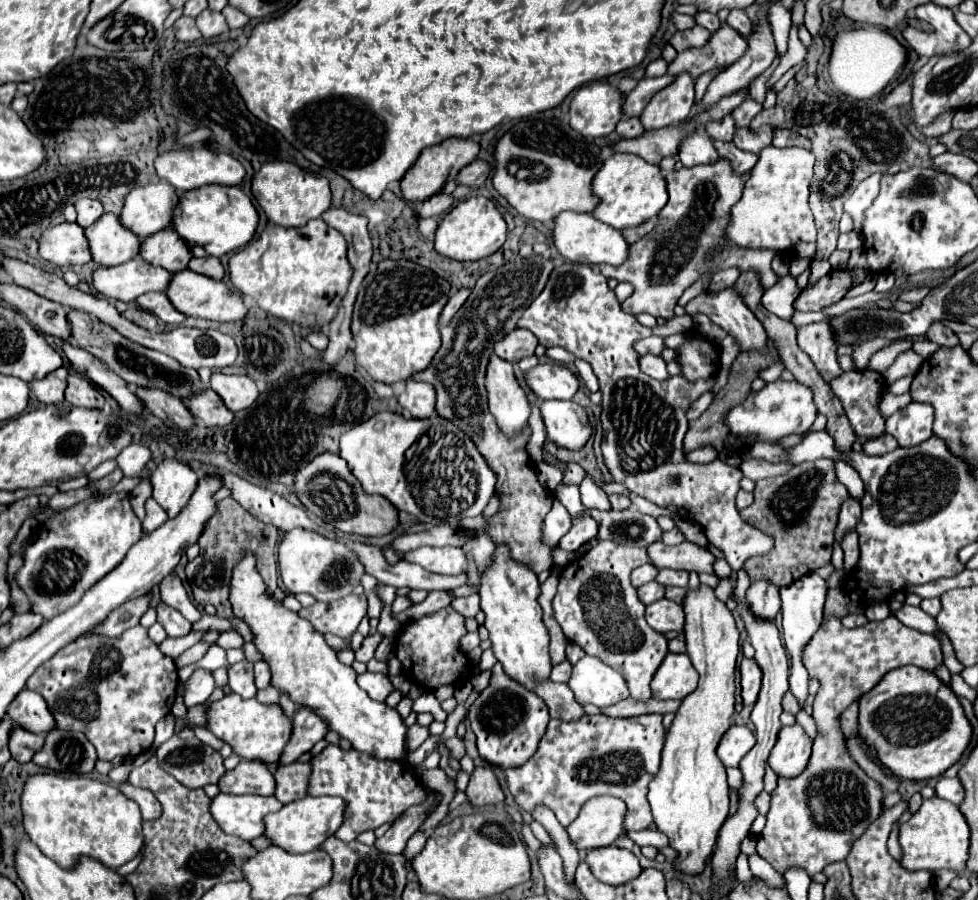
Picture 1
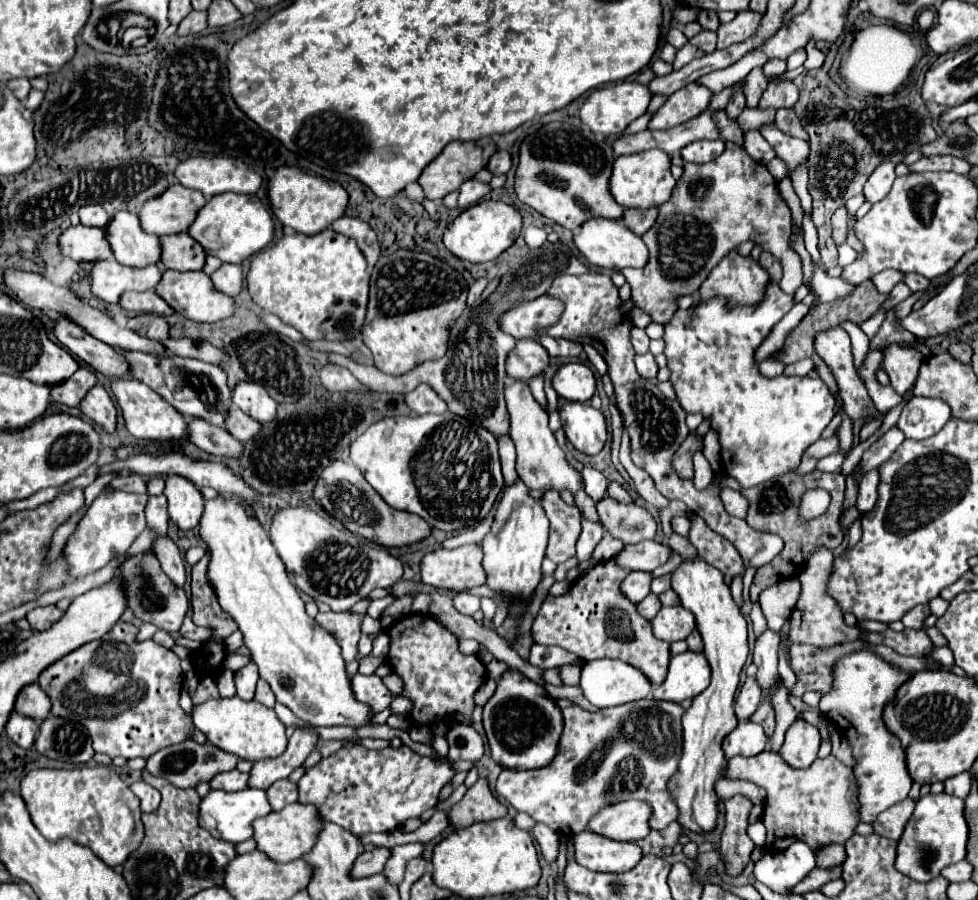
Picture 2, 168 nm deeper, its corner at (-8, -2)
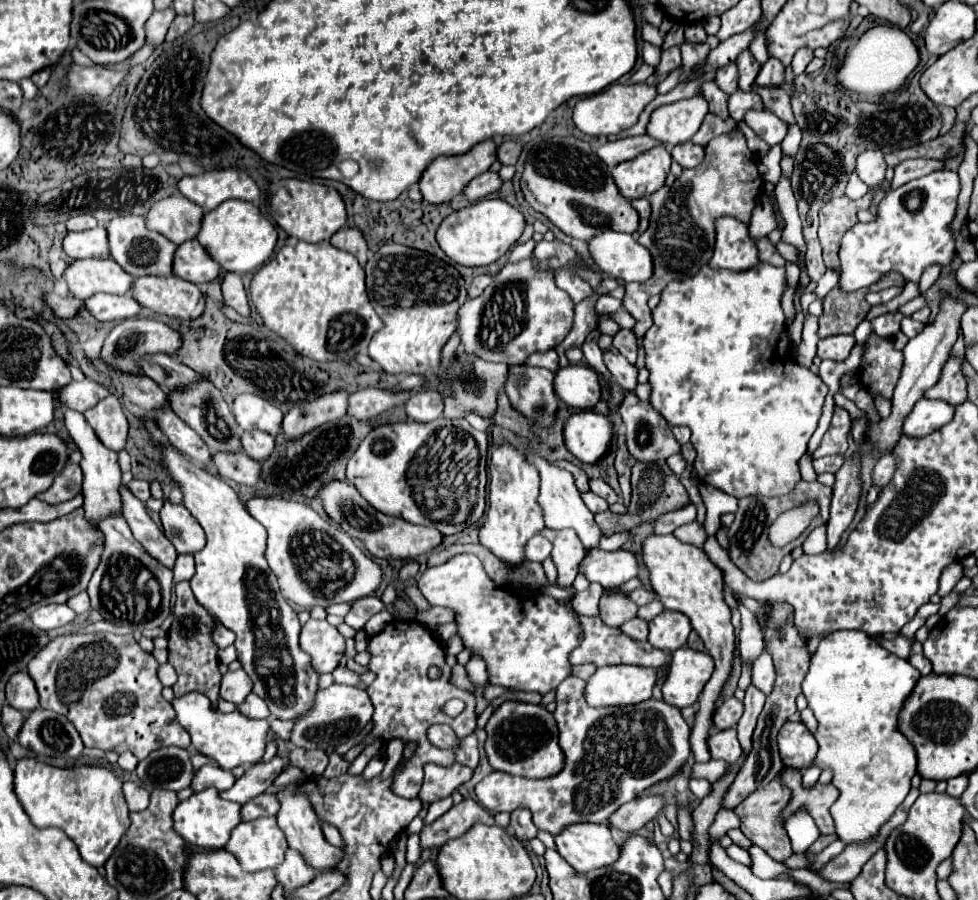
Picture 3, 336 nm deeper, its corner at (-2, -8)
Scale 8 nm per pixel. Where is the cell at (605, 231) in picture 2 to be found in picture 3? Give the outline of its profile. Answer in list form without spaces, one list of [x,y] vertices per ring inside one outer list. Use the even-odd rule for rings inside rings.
[[[603,232],[589,242],[589,250],[599,270],[621,282],[645,282],[653,274],[653,260],[631,234]]]

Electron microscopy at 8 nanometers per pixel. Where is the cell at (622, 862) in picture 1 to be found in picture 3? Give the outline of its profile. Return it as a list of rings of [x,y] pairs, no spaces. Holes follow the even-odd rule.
[[[571,824],[555,836],[555,846],[577,872],[609,866],[619,856],[607,824]]]

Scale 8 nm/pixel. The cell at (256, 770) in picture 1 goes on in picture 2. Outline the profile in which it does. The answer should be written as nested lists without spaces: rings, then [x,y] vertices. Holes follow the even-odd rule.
[[[229,770],[229,772],[221,772],[217,774],[209,784],[215,790],[227,790],[227,792],[239,792],[247,788],[247,780],[249,774],[243,774],[239,770]]]

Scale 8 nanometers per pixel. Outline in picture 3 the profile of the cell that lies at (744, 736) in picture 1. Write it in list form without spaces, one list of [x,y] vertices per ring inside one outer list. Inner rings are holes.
[[[727,728],[727,730],[719,730],[715,732],[713,736],[709,736],[707,740],[707,746],[709,746],[709,752],[711,752],[711,758],[715,760],[725,760],[725,762],[735,762],[743,750],[741,750],[741,744],[737,740],[737,730],[735,728]]]

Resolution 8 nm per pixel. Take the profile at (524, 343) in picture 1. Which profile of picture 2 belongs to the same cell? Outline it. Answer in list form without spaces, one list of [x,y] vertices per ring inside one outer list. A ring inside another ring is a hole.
[[[523,338],[507,356],[507,374],[515,380],[527,380],[549,366],[549,354],[539,340]]]

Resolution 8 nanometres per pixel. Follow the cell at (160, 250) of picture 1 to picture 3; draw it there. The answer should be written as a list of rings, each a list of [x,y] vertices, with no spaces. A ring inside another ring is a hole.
[[[191,240],[177,248],[173,270],[183,280],[203,286],[219,278],[221,264],[217,264],[197,240]]]

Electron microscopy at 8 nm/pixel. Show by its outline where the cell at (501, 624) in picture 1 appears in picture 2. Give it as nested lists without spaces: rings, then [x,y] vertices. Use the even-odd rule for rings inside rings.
[[[517,480],[511,488],[503,488],[495,522],[491,532],[483,538],[483,568],[487,572],[487,586],[495,592],[499,606],[527,606],[533,600],[543,578],[541,562],[545,558],[547,532],[549,520],[539,500],[529,496],[529,488],[521,480]]]

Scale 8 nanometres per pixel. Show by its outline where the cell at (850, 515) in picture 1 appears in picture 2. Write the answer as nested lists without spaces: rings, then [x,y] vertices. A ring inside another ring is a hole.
[[[871,470],[869,474],[863,476],[863,480],[859,482],[859,494],[857,494],[857,504],[855,508],[861,514],[867,514],[873,510],[875,502],[877,502],[877,484],[879,484],[879,474],[877,470]]]

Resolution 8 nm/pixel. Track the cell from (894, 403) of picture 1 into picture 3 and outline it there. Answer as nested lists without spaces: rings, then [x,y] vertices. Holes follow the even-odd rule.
[[[843,455],[825,456],[825,458],[813,460],[813,468],[815,468],[817,474],[821,474],[821,472],[831,472],[831,474],[835,474],[835,472],[843,466],[843,462],[845,462]]]

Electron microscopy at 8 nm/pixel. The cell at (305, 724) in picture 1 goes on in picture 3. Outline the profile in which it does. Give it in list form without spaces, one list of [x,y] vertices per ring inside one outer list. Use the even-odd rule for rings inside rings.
[[[273,758],[271,762],[263,762],[263,764],[253,764],[251,768],[247,768],[247,772],[233,784],[233,788],[219,792],[219,796],[223,800],[231,800],[237,804],[245,804],[251,798],[263,794],[271,782],[281,774],[283,768],[283,760],[281,758]]]

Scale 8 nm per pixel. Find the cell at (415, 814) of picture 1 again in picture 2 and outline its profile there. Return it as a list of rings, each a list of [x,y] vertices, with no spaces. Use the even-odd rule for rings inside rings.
[[[373,848],[371,852],[363,852],[353,870],[351,870],[351,876],[353,878],[365,878],[365,876],[371,876],[371,874],[379,874],[383,868],[385,868],[385,862],[391,858],[391,848]]]

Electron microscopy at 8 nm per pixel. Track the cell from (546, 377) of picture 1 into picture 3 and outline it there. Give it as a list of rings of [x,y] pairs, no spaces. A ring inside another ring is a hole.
[[[565,366],[555,376],[555,392],[561,402],[571,408],[593,408],[601,398],[601,384],[597,372],[589,366]]]

